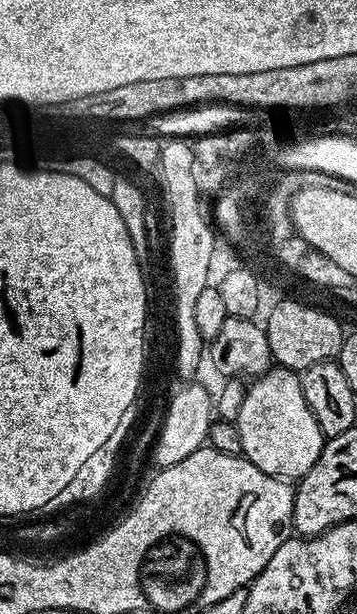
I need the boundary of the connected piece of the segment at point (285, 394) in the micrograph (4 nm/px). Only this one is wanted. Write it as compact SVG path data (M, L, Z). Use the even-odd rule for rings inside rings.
M274 366L248 384L243 409L239 409L235 422L239 429L241 455L263 469L263 473L286 481L301 480L311 465L319 461L319 453L327 442L307 401L303 401L300 374L285 367Z

